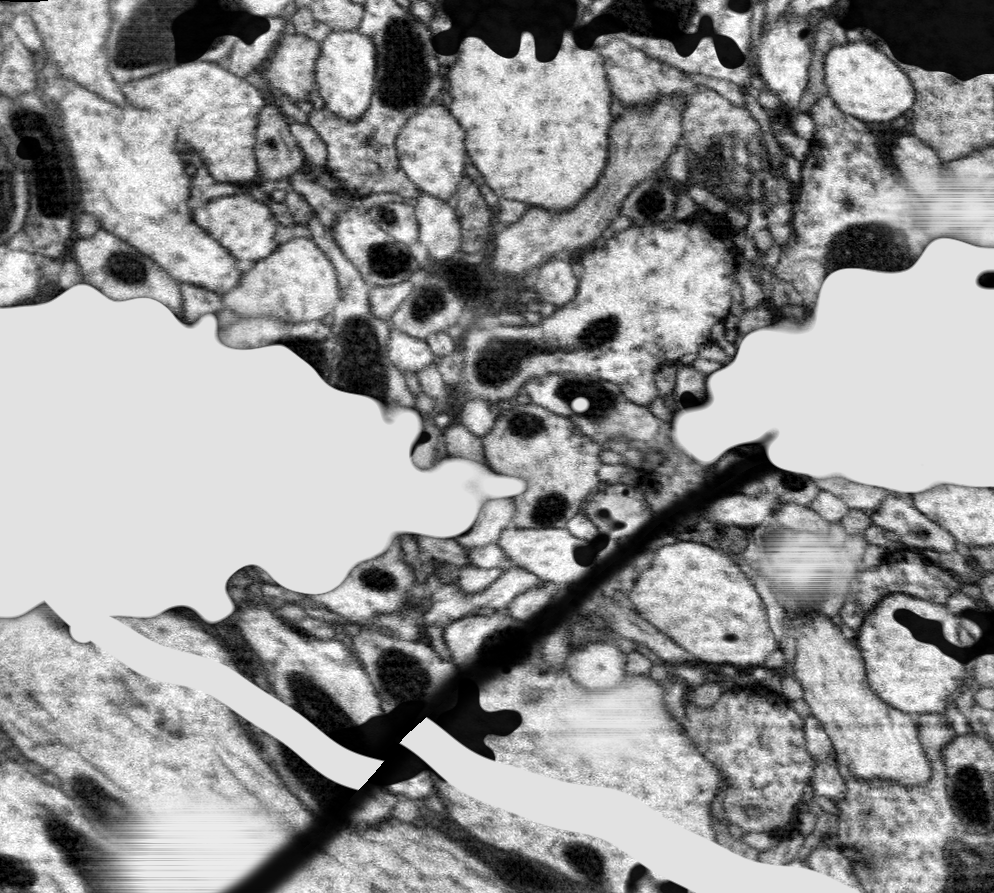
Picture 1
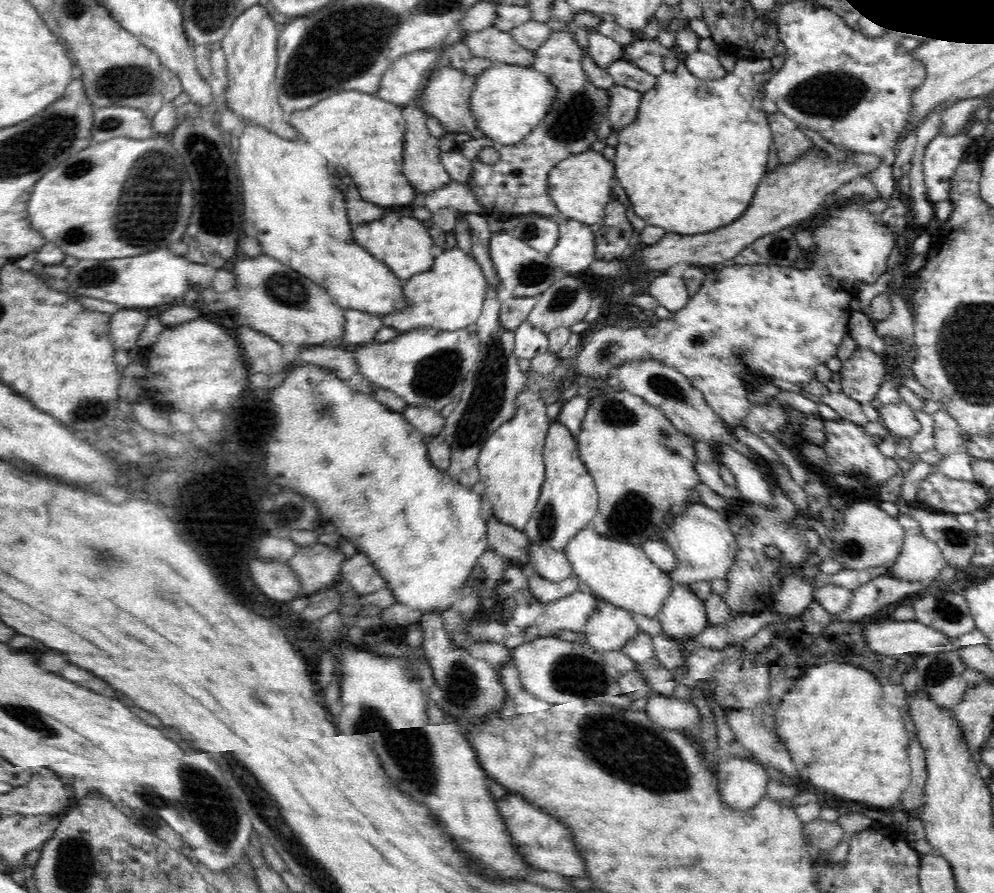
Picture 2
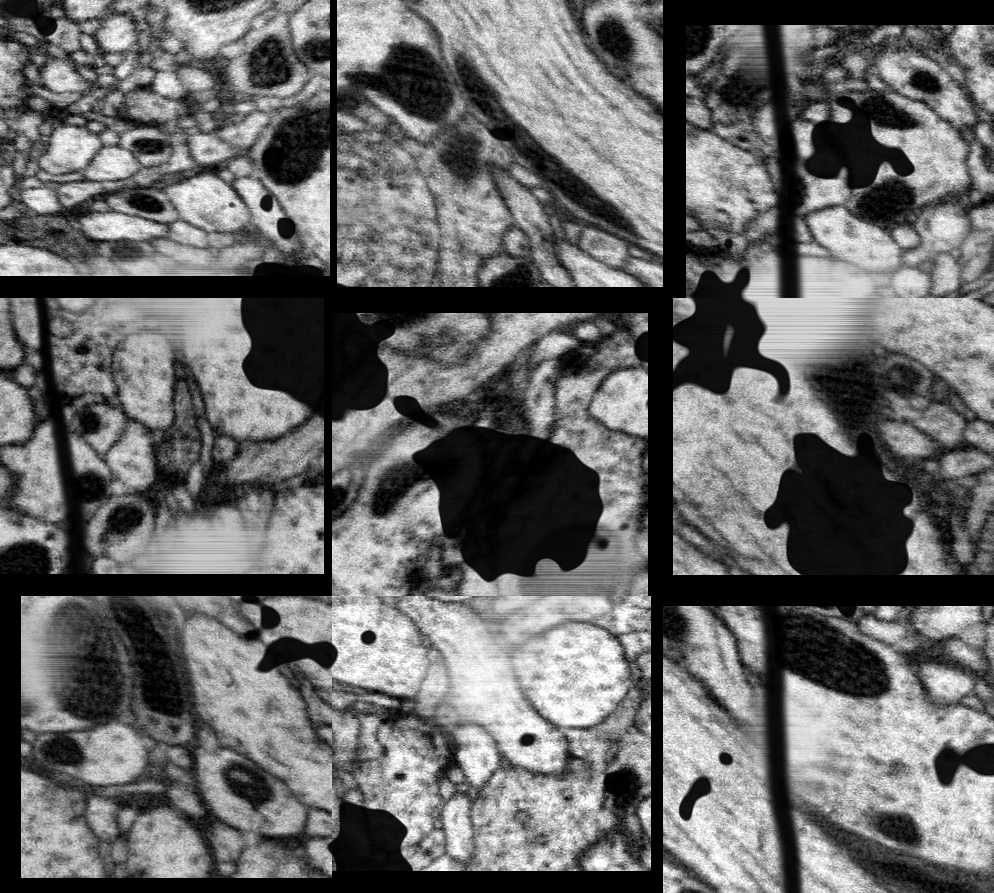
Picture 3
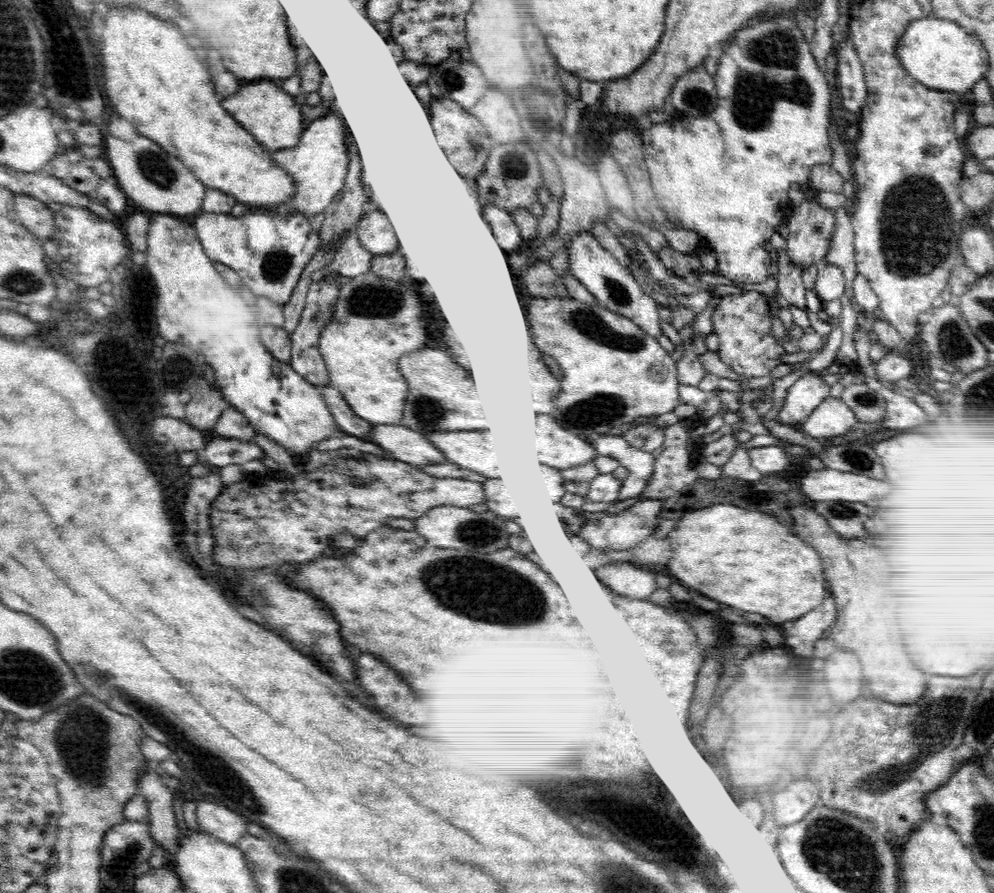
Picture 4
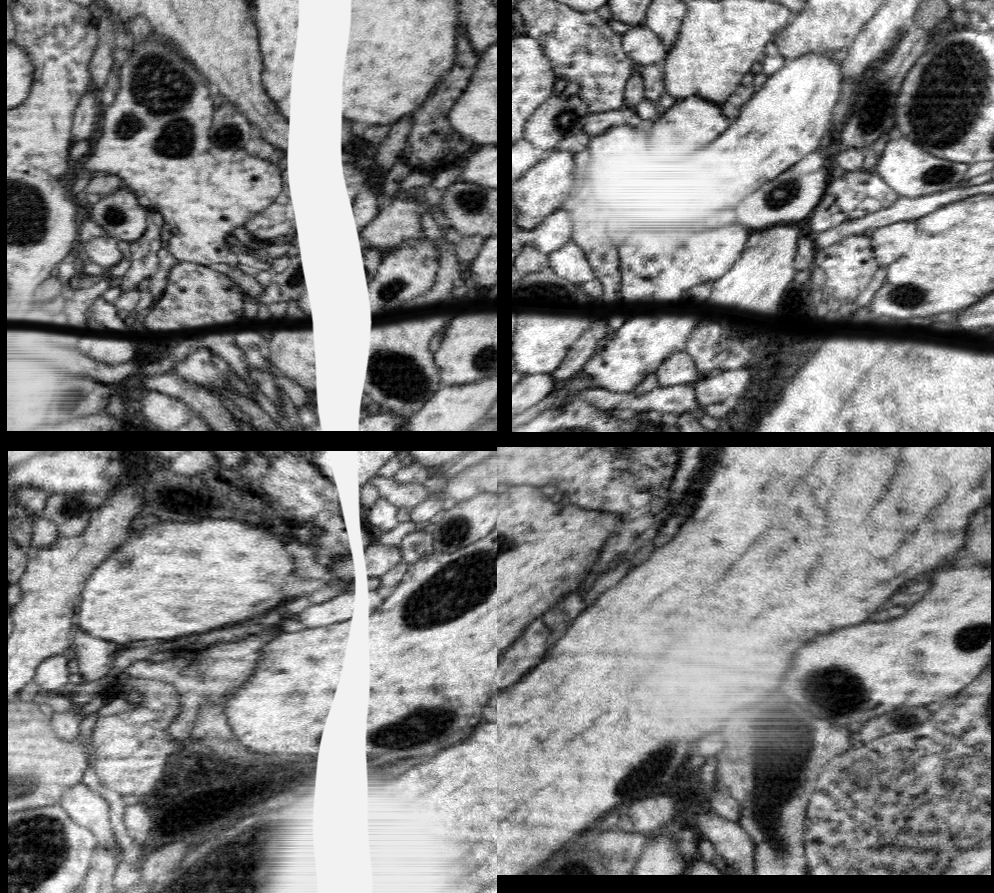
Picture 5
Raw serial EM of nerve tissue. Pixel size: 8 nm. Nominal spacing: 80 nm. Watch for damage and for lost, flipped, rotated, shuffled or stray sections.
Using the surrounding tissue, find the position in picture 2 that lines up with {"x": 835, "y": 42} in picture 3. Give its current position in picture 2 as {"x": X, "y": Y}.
{"x": 585, "y": 339}

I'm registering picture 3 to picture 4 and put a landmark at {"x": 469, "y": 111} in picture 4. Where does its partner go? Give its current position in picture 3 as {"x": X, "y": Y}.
{"x": 100, "y": 452}

